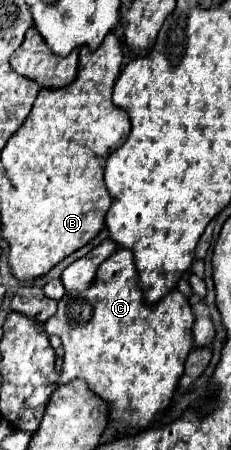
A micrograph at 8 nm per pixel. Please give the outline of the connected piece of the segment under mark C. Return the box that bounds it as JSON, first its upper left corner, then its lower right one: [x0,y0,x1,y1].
[44,248,194,434]

